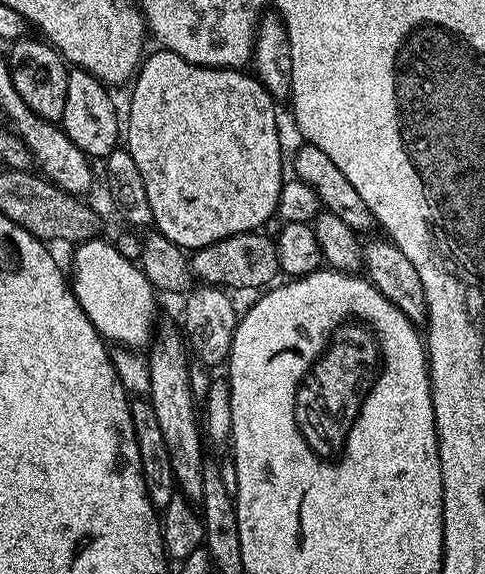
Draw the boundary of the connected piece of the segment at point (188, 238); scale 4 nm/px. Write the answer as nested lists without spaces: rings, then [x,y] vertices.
[[[155,50],[148,55],[139,66],[134,77],[135,89],[131,92],[131,109],[125,112],[125,149],[133,156],[137,170],[145,182],[145,194],[149,196],[154,227],[165,238],[169,238],[179,248],[194,250],[204,248],[218,240],[229,238],[233,234],[254,232],[262,229],[263,223],[270,216],[274,217],[279,210],[279,195],[283,189],[285,173],[283,173],[283,144],[279,141],[279,124],[275,121],[277,101],[267,93],[267,88],[254,75],[234,68],[206,68],[200,64],[189,62],[177,54],[166,50]]]

